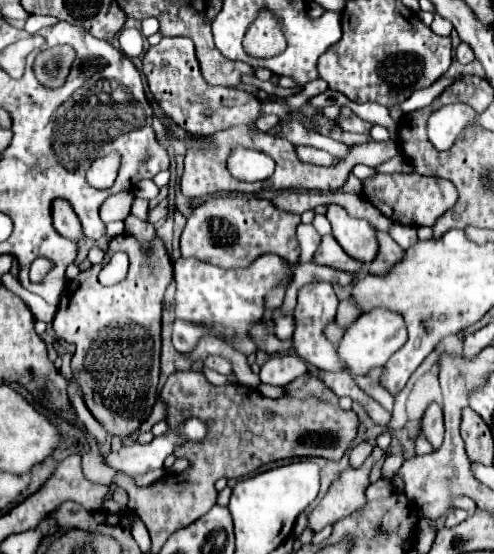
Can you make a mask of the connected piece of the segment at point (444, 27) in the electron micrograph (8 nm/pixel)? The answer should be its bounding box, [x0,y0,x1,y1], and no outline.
[430,16,452,36]

